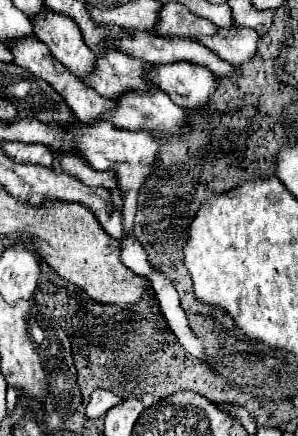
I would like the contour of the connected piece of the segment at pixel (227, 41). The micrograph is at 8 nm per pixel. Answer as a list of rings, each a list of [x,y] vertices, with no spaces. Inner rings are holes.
[[[219,28],[215,36],[197,38],[203,46],[215,52],[219,58],[227,60],[233,66],[241,66],[257,54],[257,40],[259,36],[255,30],[243,28]]]

